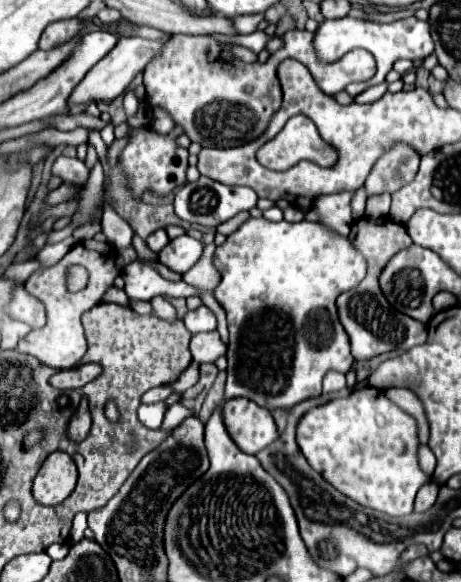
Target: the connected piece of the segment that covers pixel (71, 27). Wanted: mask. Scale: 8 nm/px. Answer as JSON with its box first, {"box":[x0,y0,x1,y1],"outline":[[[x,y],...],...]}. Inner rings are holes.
{"box":[40,18,82,50],"outline":[[[78,18],[52,22],[52,24],[48,24],[46,30],[42,32],[40,50],[50,50],[50,48],[54,48],[54,46],[58,46],[58,44],[64,44],[64,42],[68,42],[72,36],[76,36],[80,30],[82,30],[82,24],[80,24]]]}

